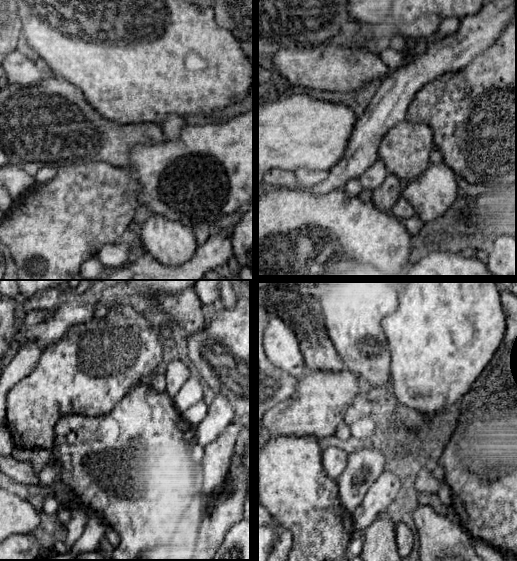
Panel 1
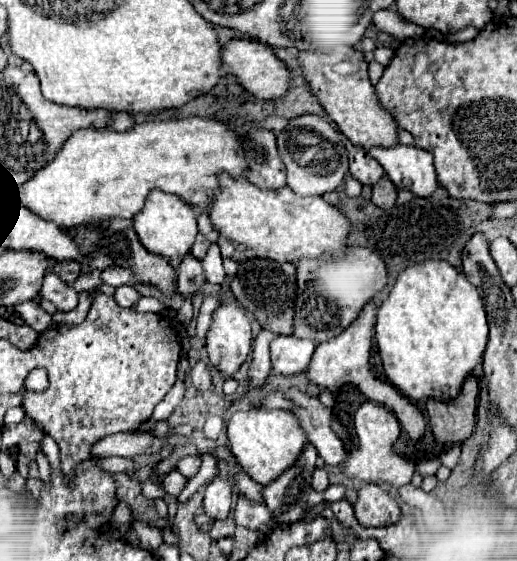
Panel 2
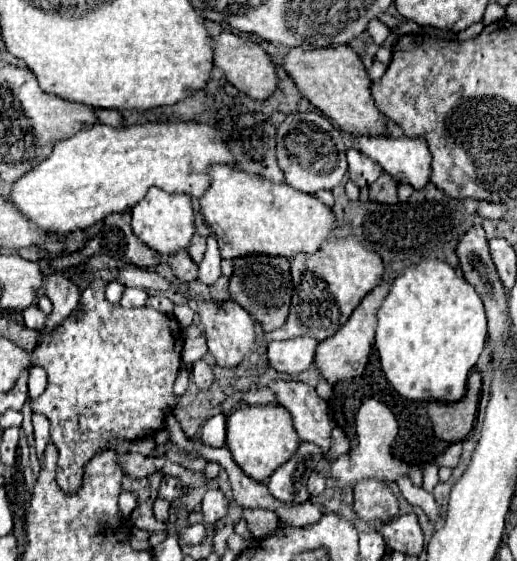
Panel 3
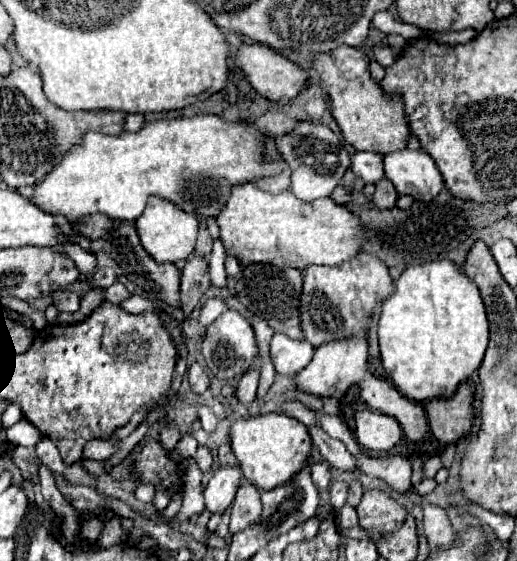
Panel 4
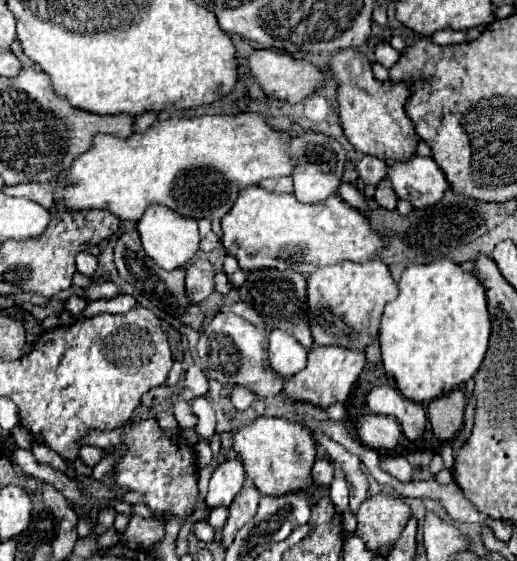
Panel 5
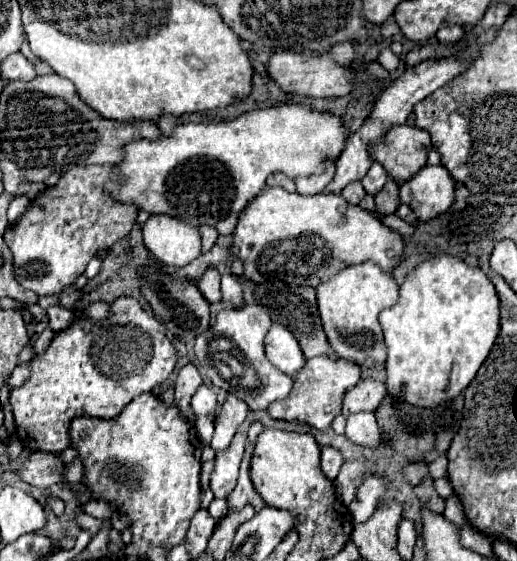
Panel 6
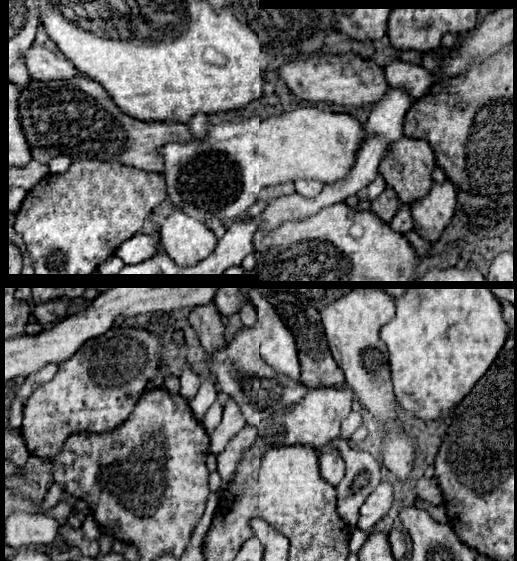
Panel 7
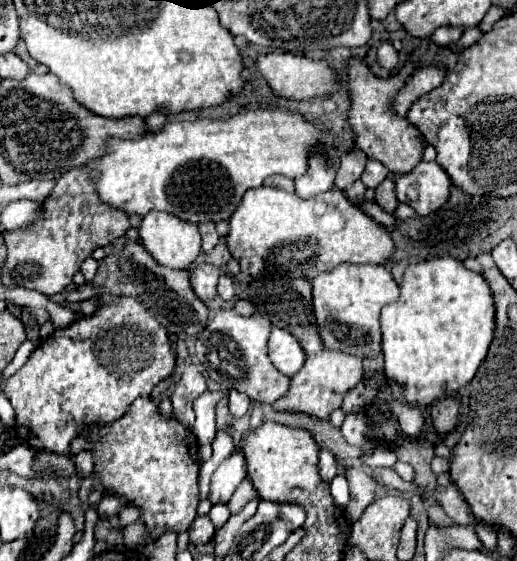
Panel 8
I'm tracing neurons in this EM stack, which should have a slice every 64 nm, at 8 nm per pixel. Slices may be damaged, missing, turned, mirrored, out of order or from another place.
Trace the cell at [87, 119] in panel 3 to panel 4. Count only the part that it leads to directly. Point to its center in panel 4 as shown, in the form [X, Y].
[12, 124]

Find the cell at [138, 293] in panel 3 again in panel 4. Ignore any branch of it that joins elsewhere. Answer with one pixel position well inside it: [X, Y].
[118, 293]

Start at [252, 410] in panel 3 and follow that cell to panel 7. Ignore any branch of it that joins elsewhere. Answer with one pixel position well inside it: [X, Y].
[291, 495]

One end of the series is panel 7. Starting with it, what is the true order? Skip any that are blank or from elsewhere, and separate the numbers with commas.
7, 1, 6, 8, 5, 4, 2, 3

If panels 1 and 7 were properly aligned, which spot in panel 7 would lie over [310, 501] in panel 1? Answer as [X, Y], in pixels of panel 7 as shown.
[306, 507]

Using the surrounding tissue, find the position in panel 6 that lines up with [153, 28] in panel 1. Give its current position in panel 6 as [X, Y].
[160, 30]

